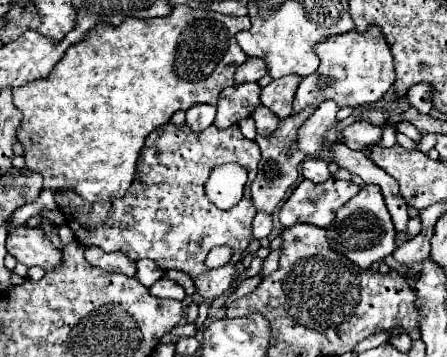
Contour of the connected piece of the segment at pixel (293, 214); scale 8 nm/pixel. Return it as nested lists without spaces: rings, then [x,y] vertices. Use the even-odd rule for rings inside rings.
[[[330,177],[324,183],[312,183],[304,179],[282,205],[278,219],[282,227],[292,227],[296,223],[328,227],[336,209],[340,209],[354,195],[356,185],[352,181]]]

